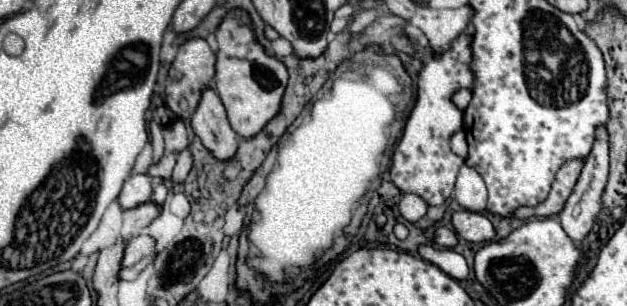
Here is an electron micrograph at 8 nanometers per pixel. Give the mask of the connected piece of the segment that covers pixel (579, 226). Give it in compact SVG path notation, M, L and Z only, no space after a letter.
M601 124L601 126L597 126L593 150L589 152L589 156L585 160L585 168L583 168L583 172L581 172L577 184L575 184L575 190L567 198L565 208L559 214L559 222L561 222L563 230L575 242L583 240L591 232L591 226L595 222L595 216L601 210L601 192L603 192L603 188L607 184L607 172L609 172L609 132L607 132L607 126Z

